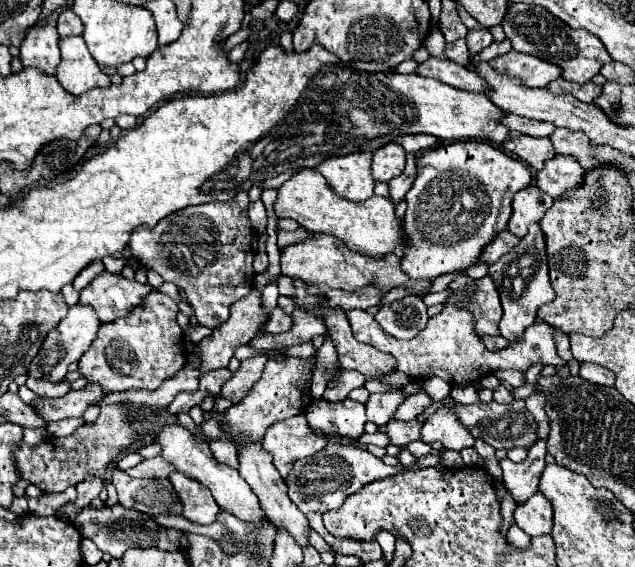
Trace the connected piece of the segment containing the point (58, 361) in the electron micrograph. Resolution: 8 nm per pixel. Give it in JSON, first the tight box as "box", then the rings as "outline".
{"box":[29,304,101,382],"outline":[[[81,304],[71,306],[69,312],[67,312],[67,316],[45,338],[41,352],[35,356],[35,360],[29,366],[29,376],[31,378],[51,380],[51,382],[61,382],[63,376],[67,374],[67,366],[71,362],[77,362],[89,350],[91,342],[97,336],[99,326],[101,326],[101,320],[97,318],[97,314],[95,314],[95,310],[91,306],[81,306]]]}

